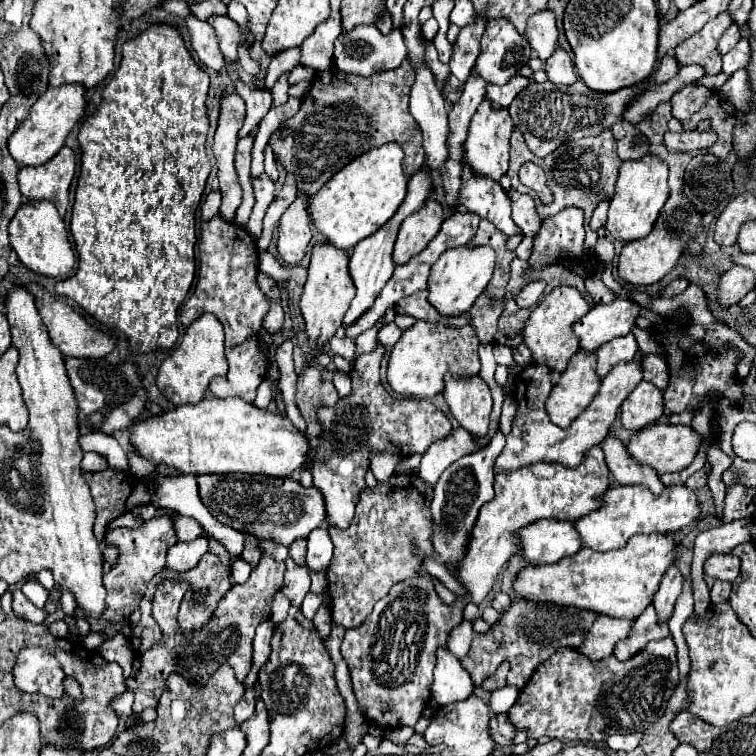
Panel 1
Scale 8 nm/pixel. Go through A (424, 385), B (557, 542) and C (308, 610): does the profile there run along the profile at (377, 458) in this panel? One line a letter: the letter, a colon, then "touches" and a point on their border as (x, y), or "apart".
A: apart
B: apart
C: apart

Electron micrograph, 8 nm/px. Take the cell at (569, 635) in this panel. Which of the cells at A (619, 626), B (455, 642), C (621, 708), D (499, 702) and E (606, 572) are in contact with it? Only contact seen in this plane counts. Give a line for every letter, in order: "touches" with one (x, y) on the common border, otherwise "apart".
A: touches (586, 631)
B: touches (469, 648)
C: touches (545, 660)
D: touches (513, 685)
E: touches (561, 604)

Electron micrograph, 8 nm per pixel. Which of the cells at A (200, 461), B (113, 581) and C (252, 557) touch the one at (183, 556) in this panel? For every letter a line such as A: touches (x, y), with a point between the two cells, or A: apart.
A: apart
B: touches (167, 552)
C: apart

